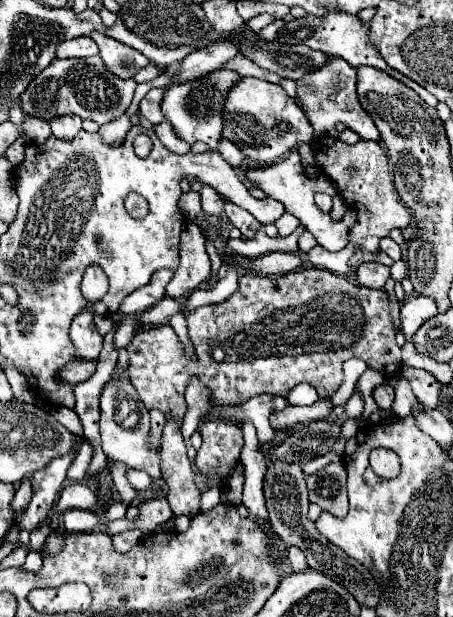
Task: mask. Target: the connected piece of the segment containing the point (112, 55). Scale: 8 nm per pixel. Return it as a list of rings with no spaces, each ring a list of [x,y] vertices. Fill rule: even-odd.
[[[92,33],[90,37],[98,43],[102,61],[108,67],[108,71],[112,71],[120,79],[132,79],[132,75],[136,75],[136,71],[148,63],[148,59],[140,51],[116,39],[110,39],[100,33]]]

